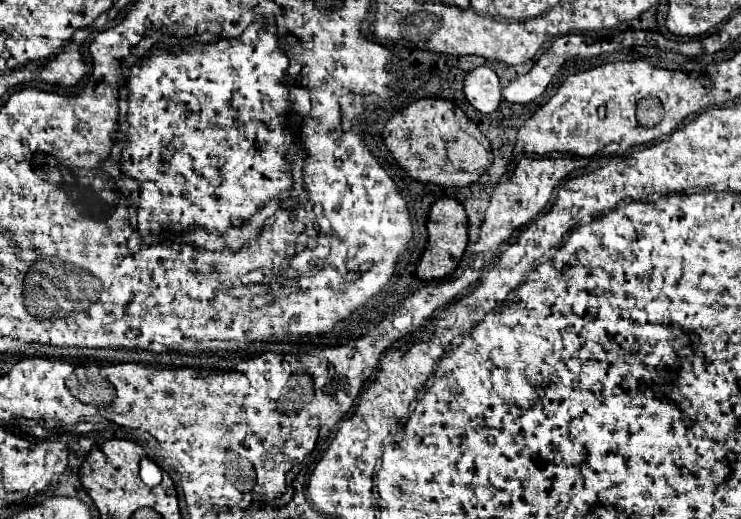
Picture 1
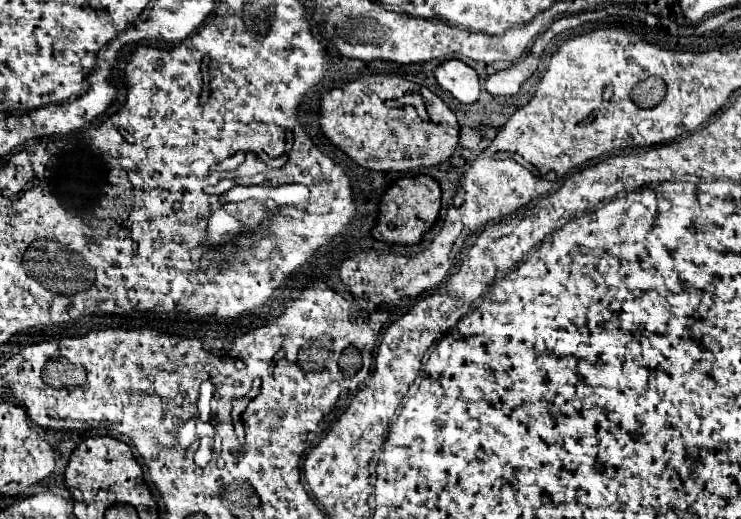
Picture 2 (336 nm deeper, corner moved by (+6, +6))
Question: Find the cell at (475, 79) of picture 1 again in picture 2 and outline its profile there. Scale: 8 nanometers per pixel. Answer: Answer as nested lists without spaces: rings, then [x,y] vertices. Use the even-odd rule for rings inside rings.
[[[461,60],[441,62],[435,68],[435,78],[443,90],[451,92],[451,96],[463,104],[473,104],[479,98],[479,76]]]

